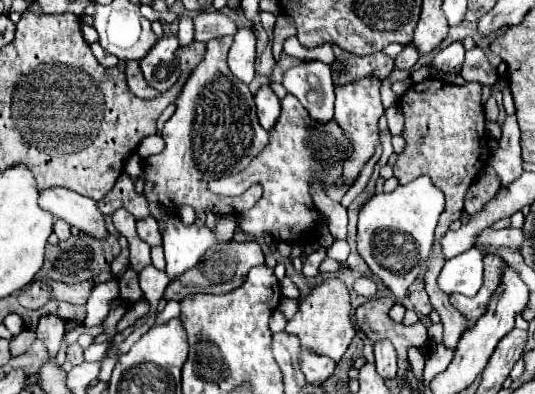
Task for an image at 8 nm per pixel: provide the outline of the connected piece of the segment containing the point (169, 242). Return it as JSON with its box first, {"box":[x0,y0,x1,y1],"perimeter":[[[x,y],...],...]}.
{"box":[161,215,237,281],"perimeter":[[[161,215],[161,223],[163,223],[163,231],[161,231],[163,233],[163,249],[165,249],[165,261],[167,261],[165,273],[171,281],[181,277],[183,271],[193,269],[201,261],[201,255],[205,255],[205,251],[209,251],[211,247],[229,243],[237,229],[237,221],[229,215],[217,215],[217,223],[213,227],[207,227],[207,225],[197,227],[195,223],[183,225],[177,215]]]}

